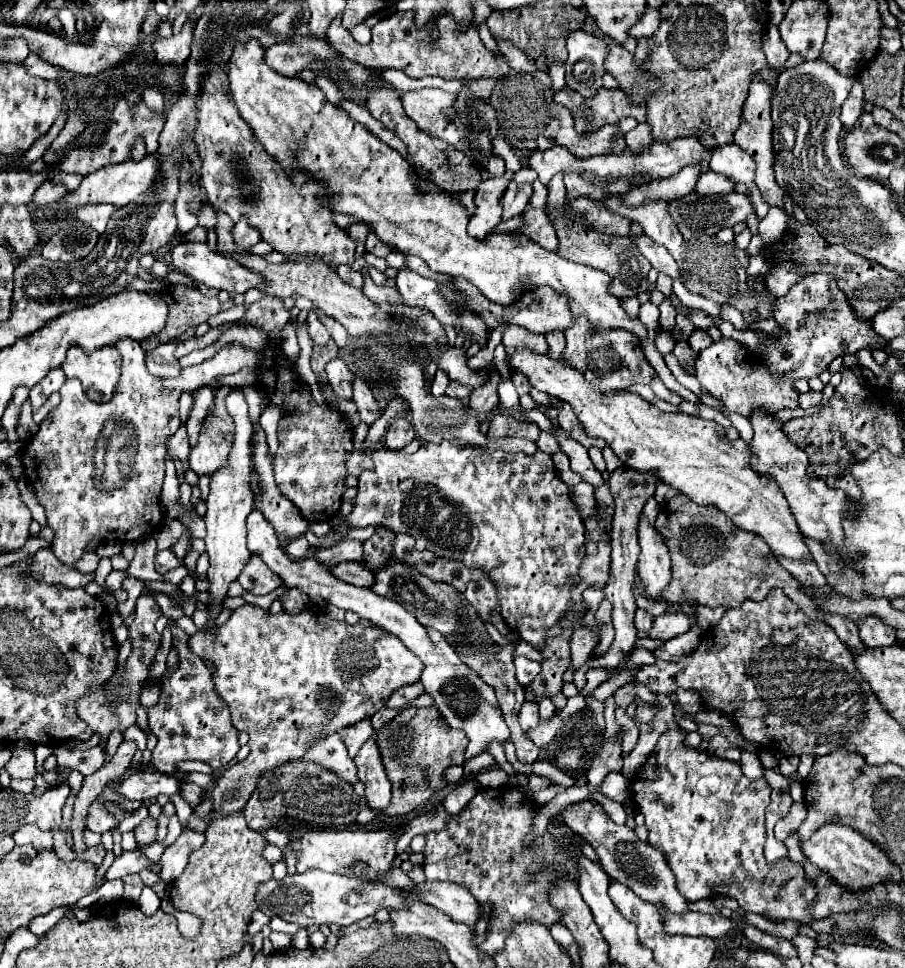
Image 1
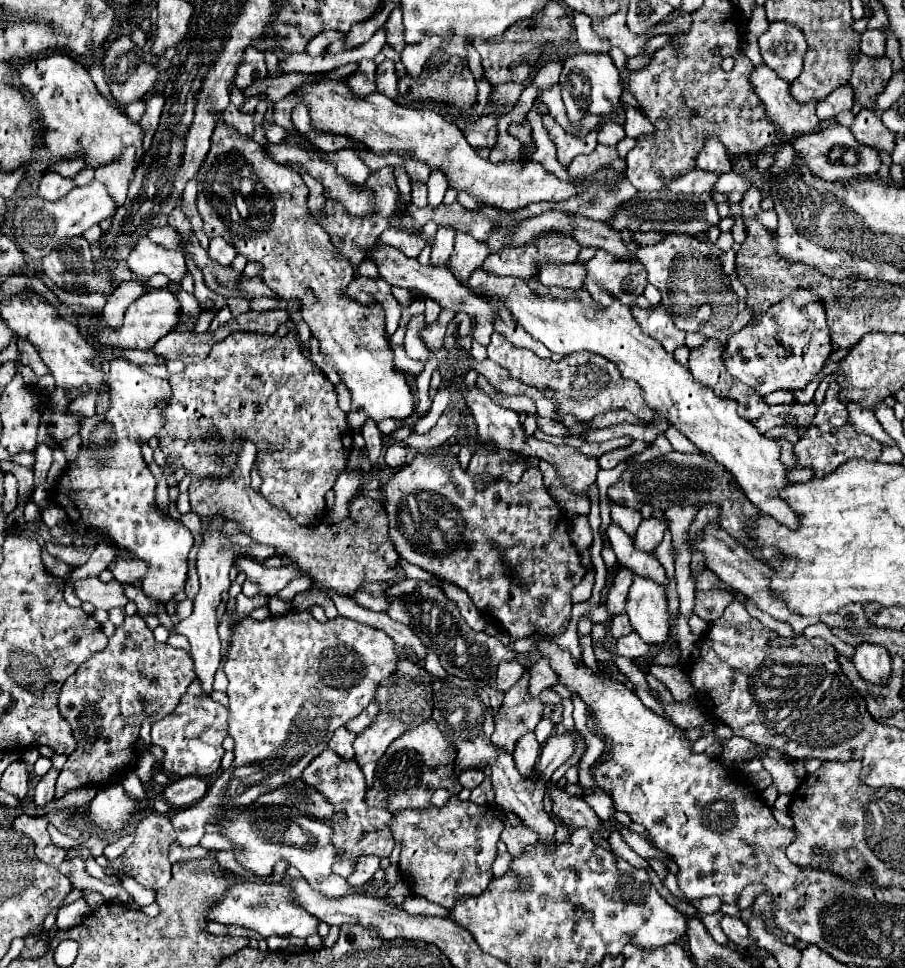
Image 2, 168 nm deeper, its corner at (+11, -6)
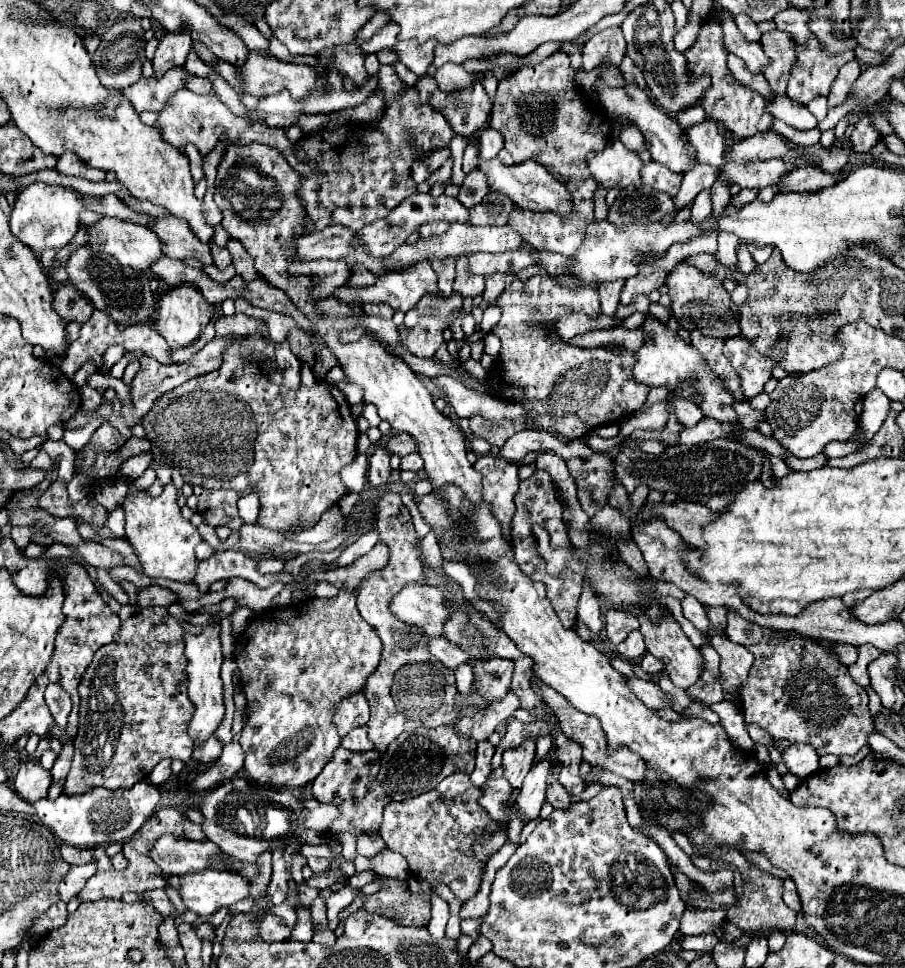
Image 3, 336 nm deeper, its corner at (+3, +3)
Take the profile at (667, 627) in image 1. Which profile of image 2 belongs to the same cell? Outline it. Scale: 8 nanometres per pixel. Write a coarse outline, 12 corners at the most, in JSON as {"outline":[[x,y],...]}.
{"outline":[[630,633],[618,639],[618,655],[638,659],[650,645]]}

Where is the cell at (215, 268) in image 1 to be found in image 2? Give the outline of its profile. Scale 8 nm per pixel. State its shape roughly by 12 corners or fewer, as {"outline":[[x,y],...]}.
{"outline":[[142,237],[128,255],[136,279],[164,273],[182,281],[188,273],[182,251],[168,251]]}

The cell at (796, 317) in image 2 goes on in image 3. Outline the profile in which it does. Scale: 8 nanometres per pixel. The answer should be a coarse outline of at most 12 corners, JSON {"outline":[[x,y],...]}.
{"outline":[[726,338],[724,356],[744,398],[764,390],[776,366],[746,338]]}

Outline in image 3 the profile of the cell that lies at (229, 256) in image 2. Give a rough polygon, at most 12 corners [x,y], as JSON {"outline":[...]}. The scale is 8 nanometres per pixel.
{"outline":[[210,244],[214,266],[224,270],[232,256],[226,248]]}

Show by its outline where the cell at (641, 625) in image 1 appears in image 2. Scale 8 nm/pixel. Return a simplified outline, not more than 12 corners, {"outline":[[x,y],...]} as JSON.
{"outline":[[626,613],[612,619],[610,633],[620,639],[632,629]]}

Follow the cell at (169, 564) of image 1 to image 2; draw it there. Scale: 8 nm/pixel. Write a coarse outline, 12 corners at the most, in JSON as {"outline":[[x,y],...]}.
{"outline":[[114,559],[108,569],[120,583],[144,579],[142,559]]}

